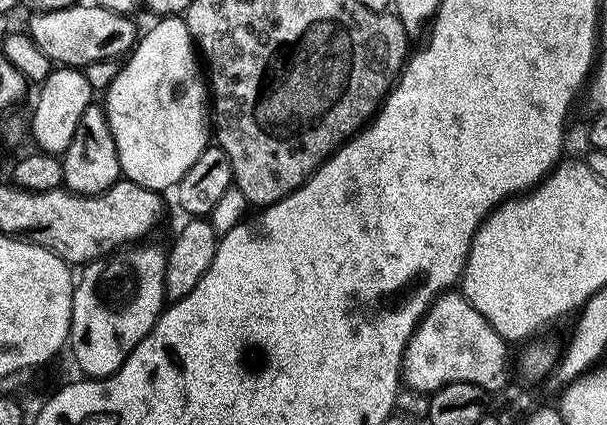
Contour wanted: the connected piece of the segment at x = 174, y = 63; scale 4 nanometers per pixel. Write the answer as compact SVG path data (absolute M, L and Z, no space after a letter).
M181 16L164 17L155 23L157 24L146 35L145 33L142 35L142 38L138 41L137 47L125 62L127 64L124 63L124 66L120 69L114 82L107 88L103 96L105 97L103 109L112 136L116 142L117 156L120 162L122 175L126 179L132 181L133 184L139 185L140 188L151 189L152 192L164 193L165 190L173 185L177 185L179 181L182 180L184 172L189 170L195 160L209 147L211 138L210 135L208 138L206 134L206 130L209 130L207 121L207 84L203 73L203 66L196 50L196 44L193 40L193 35L190 33L190 28L187 26L184 17Z

